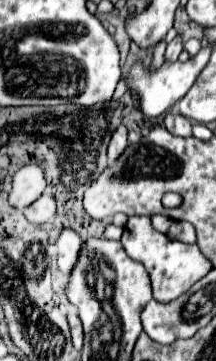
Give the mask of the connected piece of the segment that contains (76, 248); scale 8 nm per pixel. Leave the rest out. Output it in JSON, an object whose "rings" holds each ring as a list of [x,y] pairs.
{"rings":[[[62,229],[58,239],[56,239],[56,249],[58,249],[58,267],[70,275],[76,259],[78,259],[78,253],[80,253],[80,247],[82,247],[82,239],[76,231],[72,229]]]}

